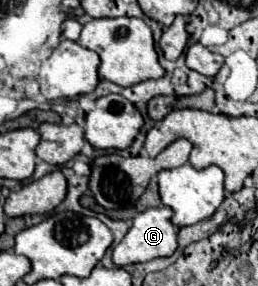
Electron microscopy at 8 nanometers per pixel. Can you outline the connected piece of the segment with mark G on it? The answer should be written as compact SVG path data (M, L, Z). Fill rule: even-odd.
M165 205L151 207L151 209L137 213L131 229L121 239L121 243L113 249L113 263L117 267L125 267L131 263L143 263L143 261L151 261L155 257L173 255L177 249L177 227L171 223L171 215L173 215L173 211Z

